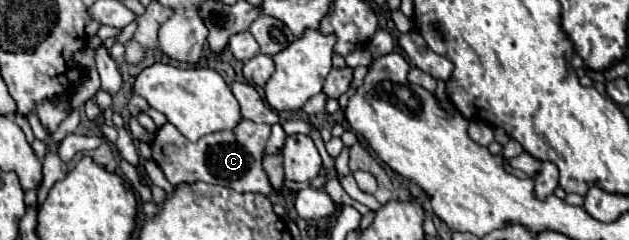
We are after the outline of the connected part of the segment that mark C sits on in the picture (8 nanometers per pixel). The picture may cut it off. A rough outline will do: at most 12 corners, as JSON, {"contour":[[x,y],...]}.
{"contour":[[164,124],[152,158],[174,186],[272,190],[262,170],[268,124],[194,144]]}

